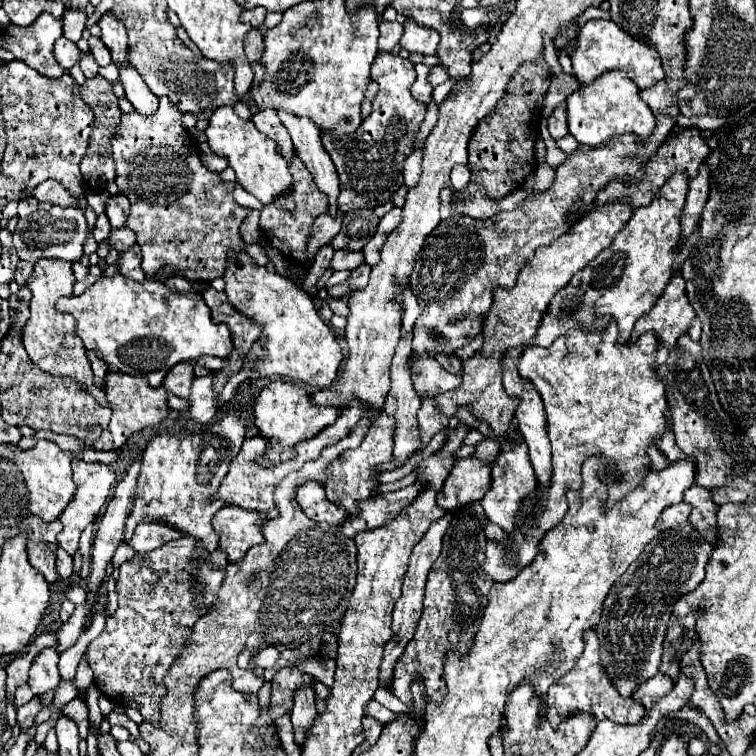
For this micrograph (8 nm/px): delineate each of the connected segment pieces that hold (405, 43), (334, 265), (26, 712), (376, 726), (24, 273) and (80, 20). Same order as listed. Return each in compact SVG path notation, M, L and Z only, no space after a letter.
M408 19L404 23L404 35L400 39L400 47L402 49L420 51L424 55L434 55L438 43L440 43L440 35L434 29L418 25L412 19Z
M337 250L330 261L330 269L332 271L340 271L340 269L356 269L360 263L364 261L362 253L344 253L344 250Z
M32 697L30 703L22 705L22 707L18 709L18 723L20 723L20 727L22 727L22 729L32 727L32 725L34 725L34 717L36 717L36 713L38 713L40 709L42 709L42 697Z
M364 717L364 731L366 731L366 743L376 743L380 735L380 723L372 717Z
M20 261L18 263L18 269L16 269L16 283L20 285L20 287L24 287L26 285L26 281L30 279L30 275L32 275L32 263L24 263L24 261Z
M68 7L64 13L64 37L70 41L78 41L82 37L86 19L88 17L84 11L76 11L76 9Z

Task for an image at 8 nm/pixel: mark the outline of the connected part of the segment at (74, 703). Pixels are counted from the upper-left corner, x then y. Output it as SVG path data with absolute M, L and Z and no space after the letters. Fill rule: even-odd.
M76 697L64 705L62 715L68 715L70 719L74 719L80 729L80 737L86 739L86 735L88 735L88 707L86 707L86 703L80 701L80 697Z

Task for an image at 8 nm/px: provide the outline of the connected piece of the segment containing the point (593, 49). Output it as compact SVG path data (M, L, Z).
M592 19L580 27L574 51L570 53L570 59L572 59L572 67L576 71L576 79L582 85L592 83L598 75L602 75L610 69L624 71L640 89L650 87L652 83L662 79L662 65L660 65L656 51L650 49L648 45L632 39L624 31L620 31L620 27L616 27L616 23L604 21L604 19Z

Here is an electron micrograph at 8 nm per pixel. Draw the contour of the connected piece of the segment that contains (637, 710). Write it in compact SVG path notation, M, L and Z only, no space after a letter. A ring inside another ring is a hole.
M594 629L586 631L584 653L580 655L576 667L572 671L568 671L564 677L560 677L548 689L546 703L548 703L548 719L550 719L552 727L558 727L562 717L566 717L572 711L592 713L592 715L596 715L596 719L612 719L616 723L638 723L646 713L640 701L636 701L634 697L624 699L618 693L618 689L612 685L608 673L604 671L604 667L600 663L600 639L596 637Z

